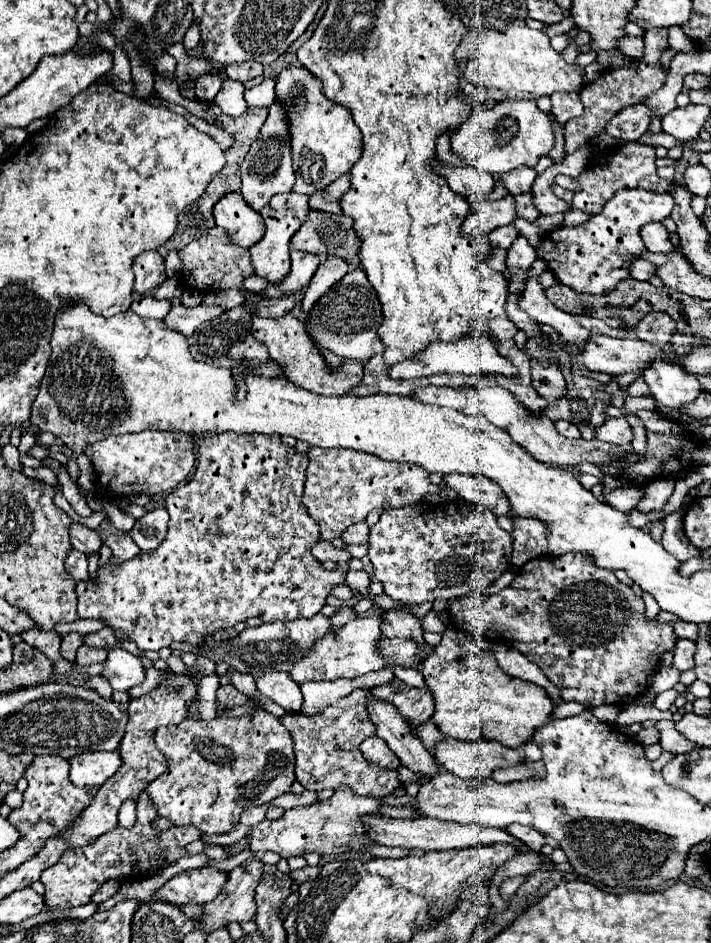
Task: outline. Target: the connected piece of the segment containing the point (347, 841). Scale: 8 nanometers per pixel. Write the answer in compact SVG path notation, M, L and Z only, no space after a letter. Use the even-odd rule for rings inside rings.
M343 786L334 791L332 798L318 800L308 808L292 808L286 810L280 820L262 820L254 828L248 830L250 850L260 852L276 852L280 858L304 856L308 852L318 852L320 856L336 856L350 850L360 850L362 846L374 844L370 842L366 828L362 826L364 814L378 814L382 800L370 796L358 796L349 787Z

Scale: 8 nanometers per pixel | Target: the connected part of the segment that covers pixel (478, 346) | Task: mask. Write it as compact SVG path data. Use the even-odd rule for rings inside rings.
M468 334L464 338L460 338L458 342L432 342L430 348L426 348L416 360L404 360L392 366L390 376L392 378L422 378L422 376L432 376L432 374L504 374L504 376L512 376L516 372L516 368L510 364L510 360L502 358L496 348L494 348L494 340L486 334Z

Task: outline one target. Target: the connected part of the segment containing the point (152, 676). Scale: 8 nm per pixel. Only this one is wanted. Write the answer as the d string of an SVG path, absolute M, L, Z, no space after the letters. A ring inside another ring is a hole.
M148 668L148 670L146 670L146 680L144 680L142 684L138 684L138 686L134 686L134 688L128 690L130 700L134 700L134 698L150 692L152 688L156 688L156 686L160 684L160 678L162 678L162 676L164 676L164 672L160 672L160 670L156 670L156 668Z

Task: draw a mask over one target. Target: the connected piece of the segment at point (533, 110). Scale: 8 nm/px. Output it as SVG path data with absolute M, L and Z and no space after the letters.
M506 100L492 108L474 112L452 136L452 152L462 158L466 166L486 170L490 174L504 174L520 166L534 168L542 156L546 156L554 146L554 128L548 112L542 112L534 100Z

